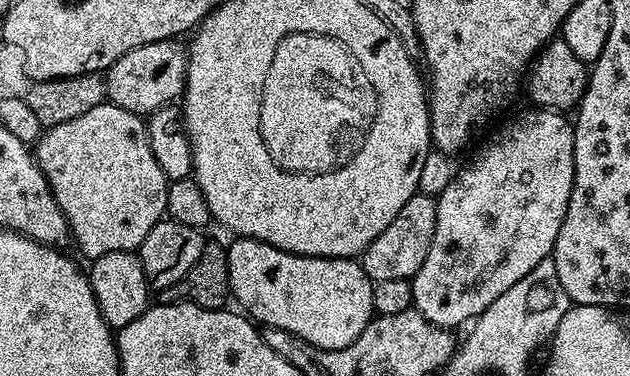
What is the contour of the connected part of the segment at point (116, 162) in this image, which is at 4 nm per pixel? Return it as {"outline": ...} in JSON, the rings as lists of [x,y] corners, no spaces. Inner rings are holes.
{"outline":[[[104,102],[100,106],[92,106],[92,110],[80,114],[80,118],[71,118],[69,122],[49,125],[38,137],[38,143],[33,145],[32,151],[48,186],[52,190],[52,194],[56,198],[56,202],[60,206],[60,210],[64,214],[64,218],[68,222],[70,236],[73,239],[78,239],[78,248],[87,256],[87,261],[93,262],[96,258],[113,252],[137,250],[144,242],[144,238],[148,238],[148,230],[152,230],[152,226],[156,226],[166,216],[170,181],[166,179],[164,170],[160,170],[160,162],[156,162],[156,154],[152,154],[152,146],[148,142],[148,134],[146,133],[146,120],[139,113],[129,112],[109,102]]]}

